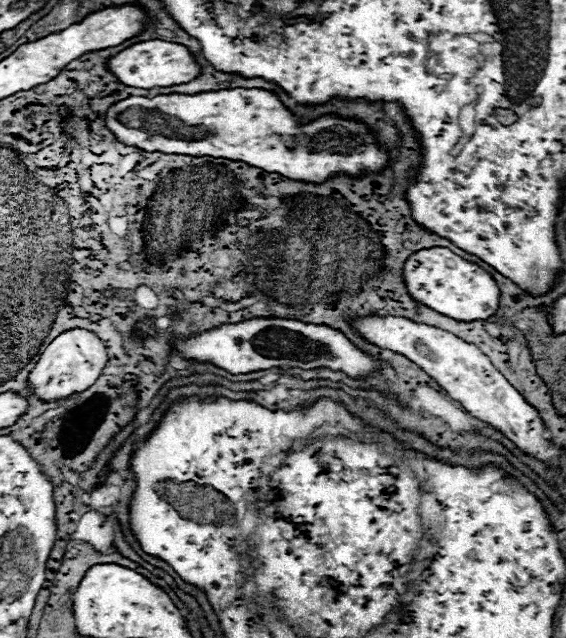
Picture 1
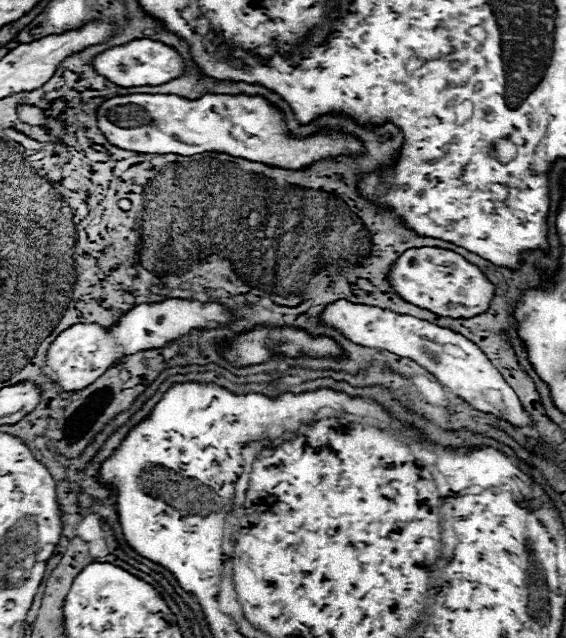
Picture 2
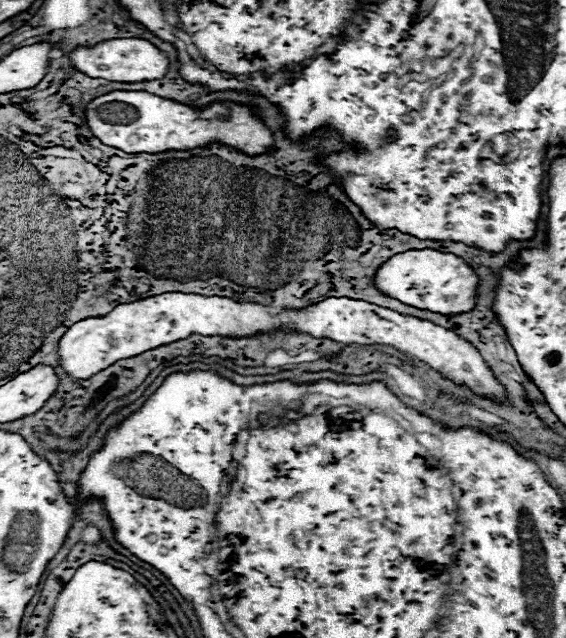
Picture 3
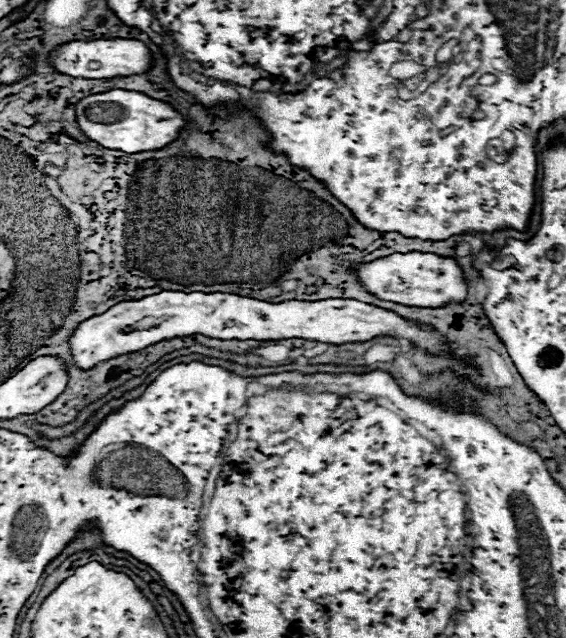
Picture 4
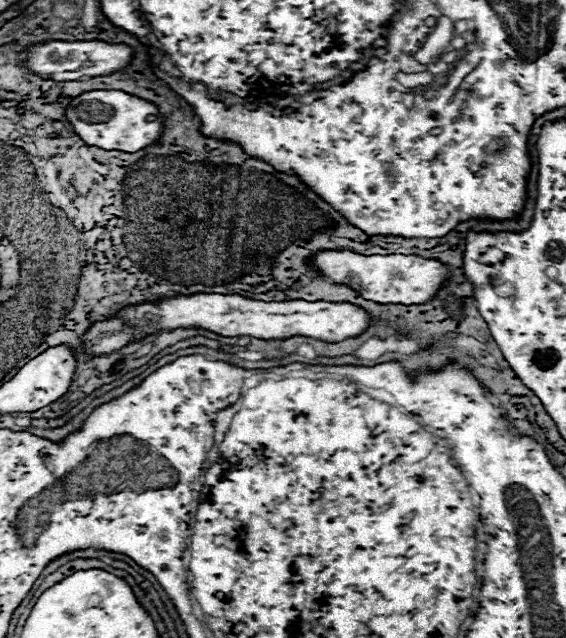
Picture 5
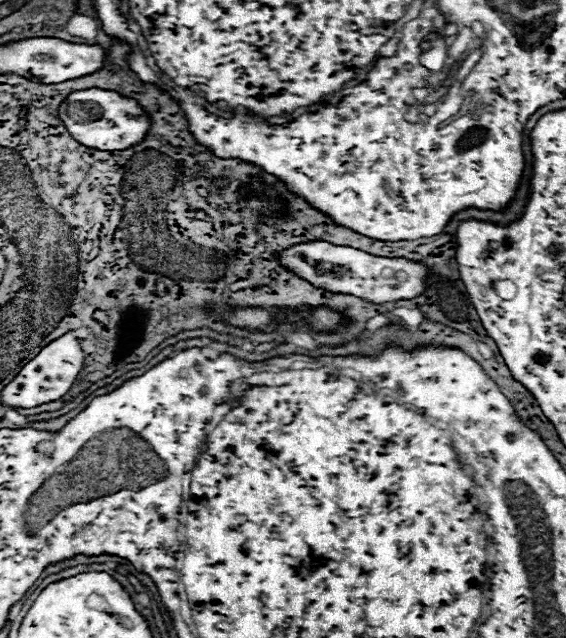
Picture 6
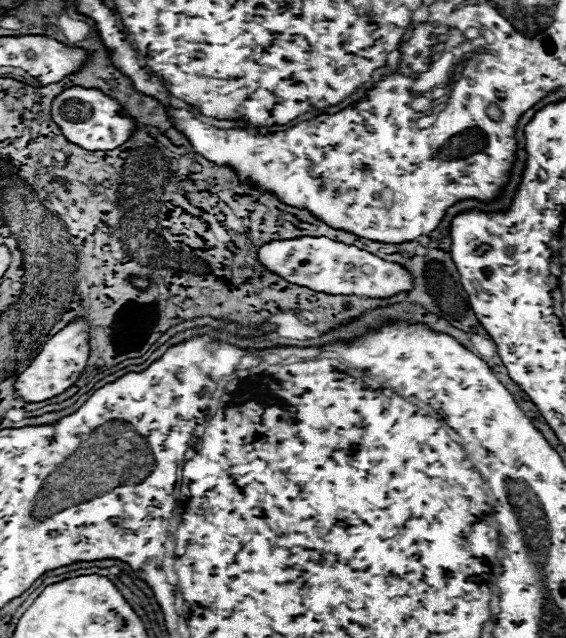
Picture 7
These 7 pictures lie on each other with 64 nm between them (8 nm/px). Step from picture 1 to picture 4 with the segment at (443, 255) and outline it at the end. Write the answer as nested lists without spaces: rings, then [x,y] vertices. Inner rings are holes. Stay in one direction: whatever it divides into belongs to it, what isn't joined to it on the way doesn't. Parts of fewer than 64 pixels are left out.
[[[398,252],[386,258],[378,258],[370,264],[360,264],[358,276],[362,280],[362,286],[368,292],[376,294],[380,300],[388,300],[404,306],[442,308],[452,302],[456,304],[464,302],[468,294],[468,282],[458,262],[432,252],[406,252],[406,254]]]

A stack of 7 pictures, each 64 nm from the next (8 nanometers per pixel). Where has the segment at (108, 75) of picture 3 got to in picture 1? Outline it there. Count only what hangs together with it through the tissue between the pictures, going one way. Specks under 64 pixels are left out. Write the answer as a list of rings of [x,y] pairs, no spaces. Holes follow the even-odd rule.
[[[148,40],[148,42],[138,42],[126,50],[122,50],[118,56],[114,56],[108,64],[108,68],[124,82],[126,86],[134,88],[166,88],[166,86],[176,86],[190,82],[202,74],[202,66],[196,62],[192,52],[174,42],[164,42],[164,40]]]

